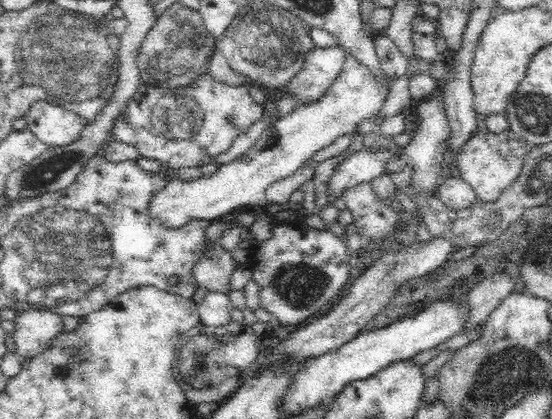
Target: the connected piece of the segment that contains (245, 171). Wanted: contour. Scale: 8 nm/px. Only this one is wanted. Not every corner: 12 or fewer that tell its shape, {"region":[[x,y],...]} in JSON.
{"region":[[346,55],[319,101],[279,118],[244,154],[171,180],[151,218],[180,228],[265,192],[378,114],[386,84]]}

